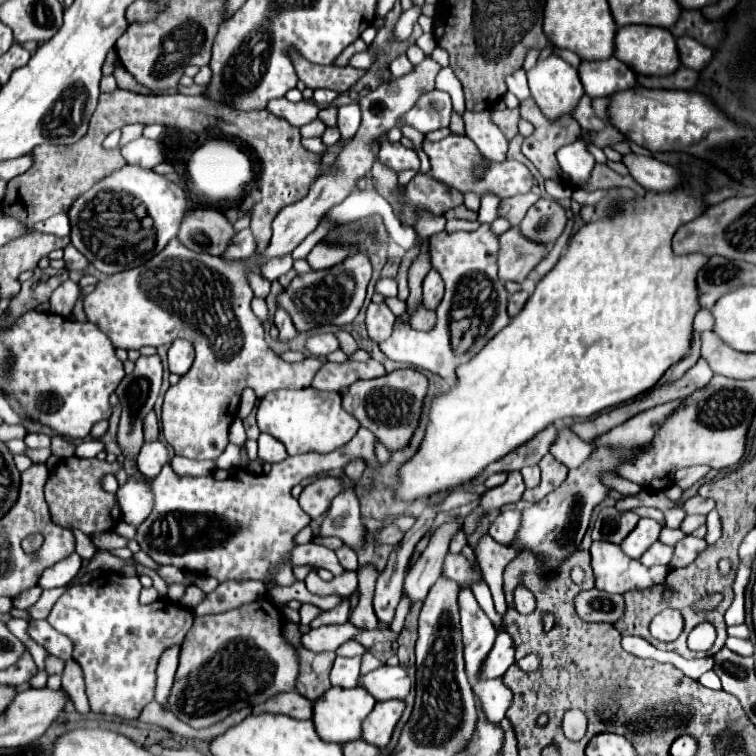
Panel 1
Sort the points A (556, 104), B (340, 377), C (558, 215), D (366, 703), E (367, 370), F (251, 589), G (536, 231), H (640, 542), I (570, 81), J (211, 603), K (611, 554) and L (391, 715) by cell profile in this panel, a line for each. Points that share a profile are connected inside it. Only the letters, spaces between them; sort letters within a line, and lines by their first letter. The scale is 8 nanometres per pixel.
A I
B E
C G
D
F J
H
K
L

